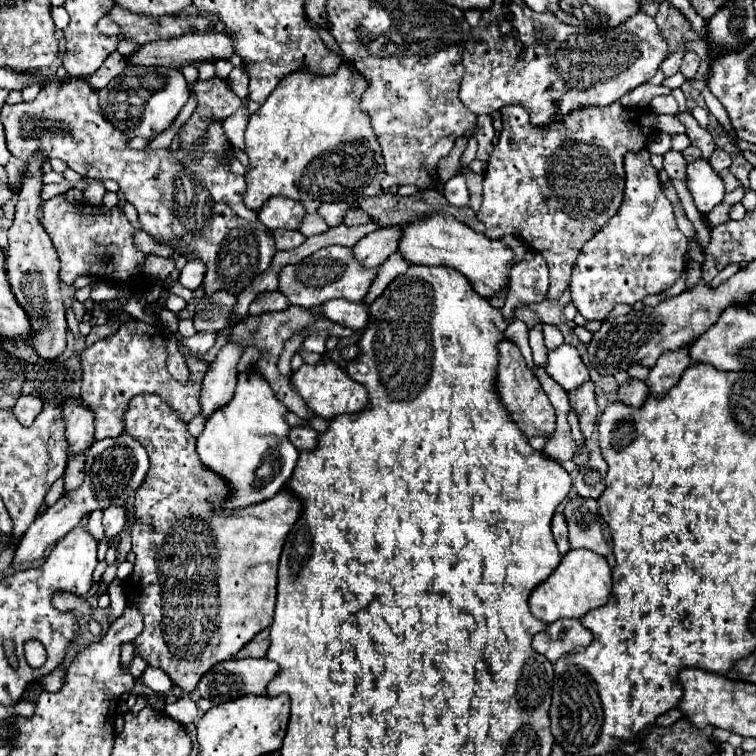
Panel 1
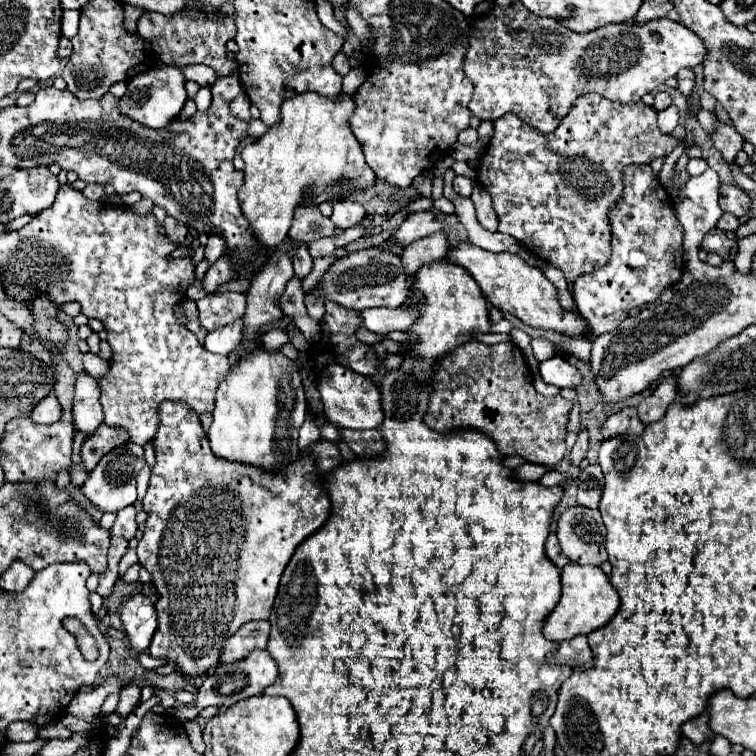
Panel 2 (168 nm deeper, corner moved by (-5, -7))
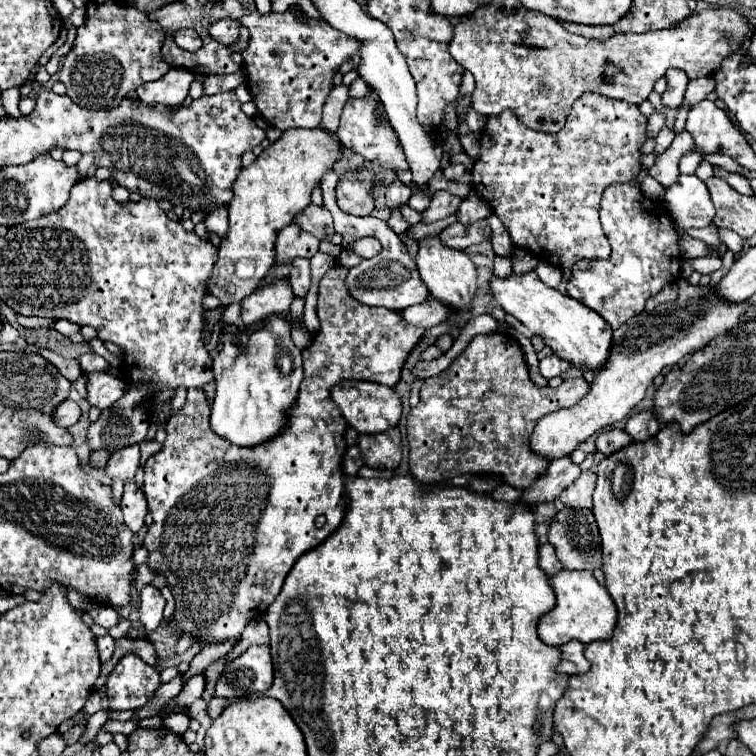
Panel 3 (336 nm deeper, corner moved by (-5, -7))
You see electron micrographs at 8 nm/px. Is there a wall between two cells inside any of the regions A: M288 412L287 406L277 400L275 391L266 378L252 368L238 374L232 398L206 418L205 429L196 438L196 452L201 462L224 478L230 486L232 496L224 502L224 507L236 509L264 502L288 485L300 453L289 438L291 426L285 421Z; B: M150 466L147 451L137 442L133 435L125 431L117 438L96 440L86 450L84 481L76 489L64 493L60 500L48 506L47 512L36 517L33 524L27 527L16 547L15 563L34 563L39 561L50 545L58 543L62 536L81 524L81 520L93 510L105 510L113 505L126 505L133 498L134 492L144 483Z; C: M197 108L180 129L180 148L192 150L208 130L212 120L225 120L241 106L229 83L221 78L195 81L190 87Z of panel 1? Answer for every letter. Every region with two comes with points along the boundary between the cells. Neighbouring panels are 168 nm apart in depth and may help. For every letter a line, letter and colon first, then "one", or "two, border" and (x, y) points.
A: one
B: one
C: one

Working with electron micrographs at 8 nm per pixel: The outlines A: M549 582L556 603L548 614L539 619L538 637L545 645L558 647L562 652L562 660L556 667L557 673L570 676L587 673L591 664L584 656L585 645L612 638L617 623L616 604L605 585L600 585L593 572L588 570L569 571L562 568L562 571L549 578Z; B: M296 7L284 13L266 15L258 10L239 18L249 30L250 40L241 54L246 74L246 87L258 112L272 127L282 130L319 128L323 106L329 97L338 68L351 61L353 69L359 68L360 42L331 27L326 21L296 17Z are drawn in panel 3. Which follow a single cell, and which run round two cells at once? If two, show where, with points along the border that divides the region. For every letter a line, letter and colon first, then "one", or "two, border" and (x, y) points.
A: two, border (584, 646), (576, 638), (573, 638), (558, 647)
B: one

